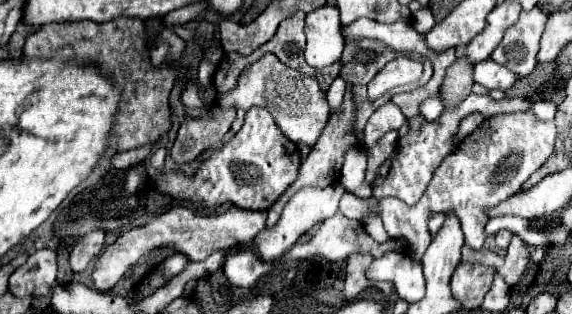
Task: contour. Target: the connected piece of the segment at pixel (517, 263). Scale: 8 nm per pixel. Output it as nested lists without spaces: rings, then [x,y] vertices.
[[[512,235],[512,241],[508,245],[508,255],[504,259],[496,257],[491,267],[496,269],[498,275],[502,275],[502,279],[508,285],[516,285],[524,271],[530,267],[530,255],[524,241],[518,235]]]

